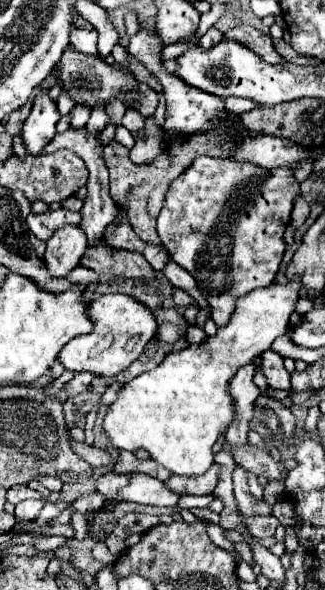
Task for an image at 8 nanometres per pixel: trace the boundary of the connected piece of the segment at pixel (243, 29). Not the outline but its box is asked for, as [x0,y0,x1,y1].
[224,25,288,65]

